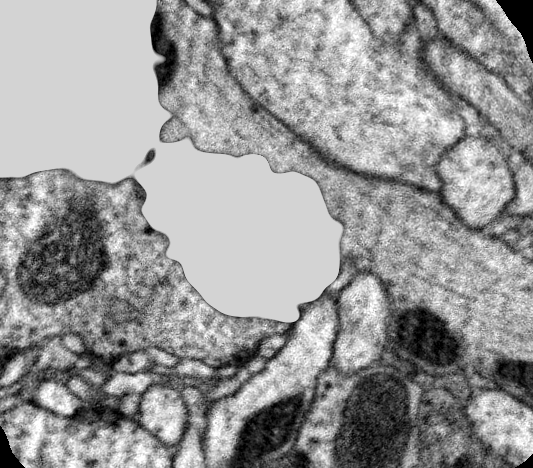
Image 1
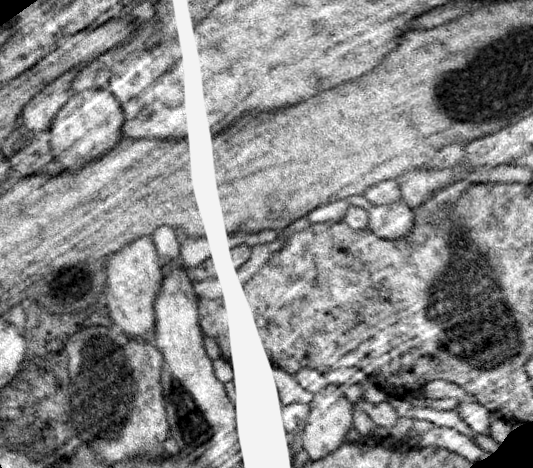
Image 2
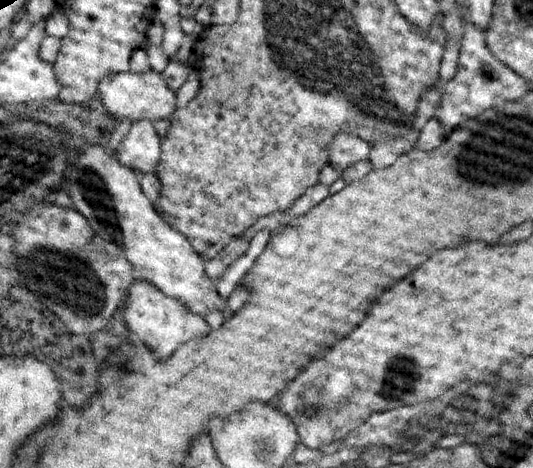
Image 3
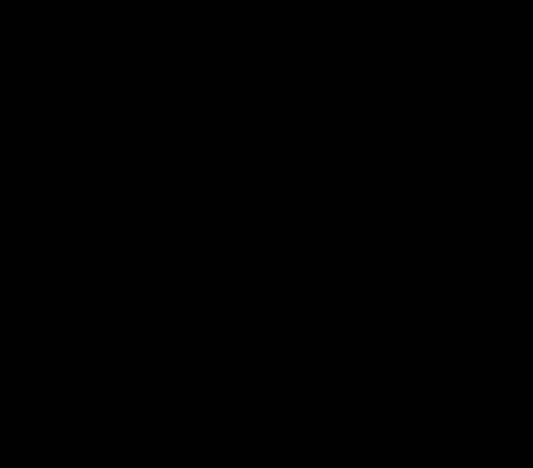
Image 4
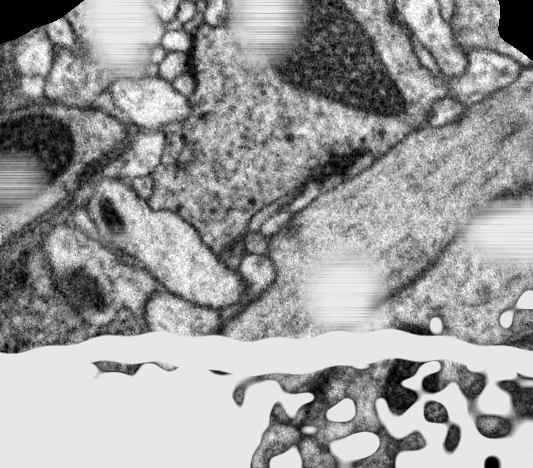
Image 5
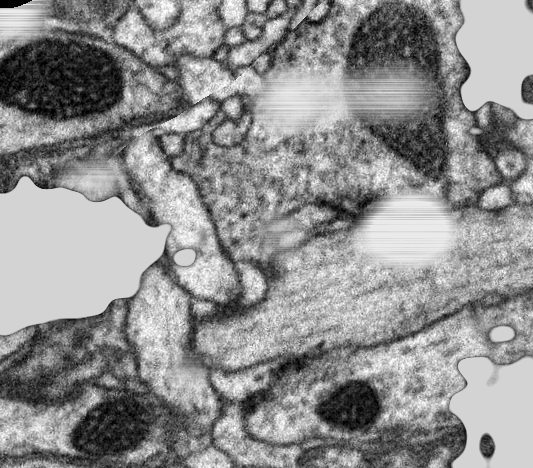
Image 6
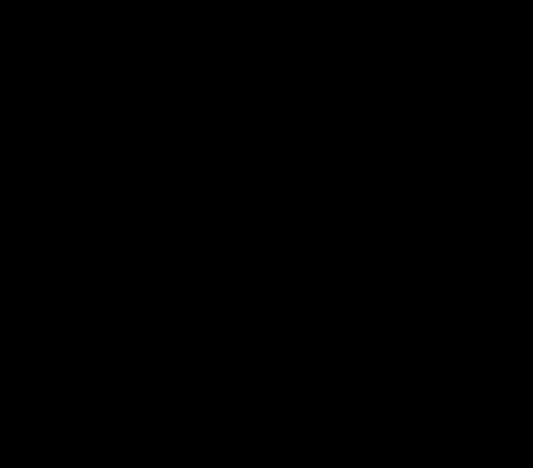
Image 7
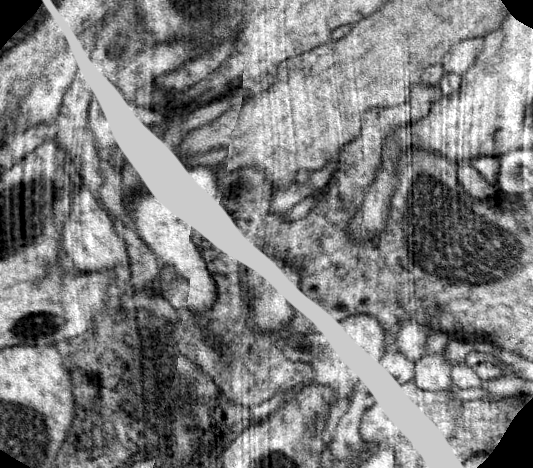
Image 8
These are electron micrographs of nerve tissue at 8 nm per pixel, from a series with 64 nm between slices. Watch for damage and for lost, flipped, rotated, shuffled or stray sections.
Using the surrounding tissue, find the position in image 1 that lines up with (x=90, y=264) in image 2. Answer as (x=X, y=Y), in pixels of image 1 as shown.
(x=414, y=311)

